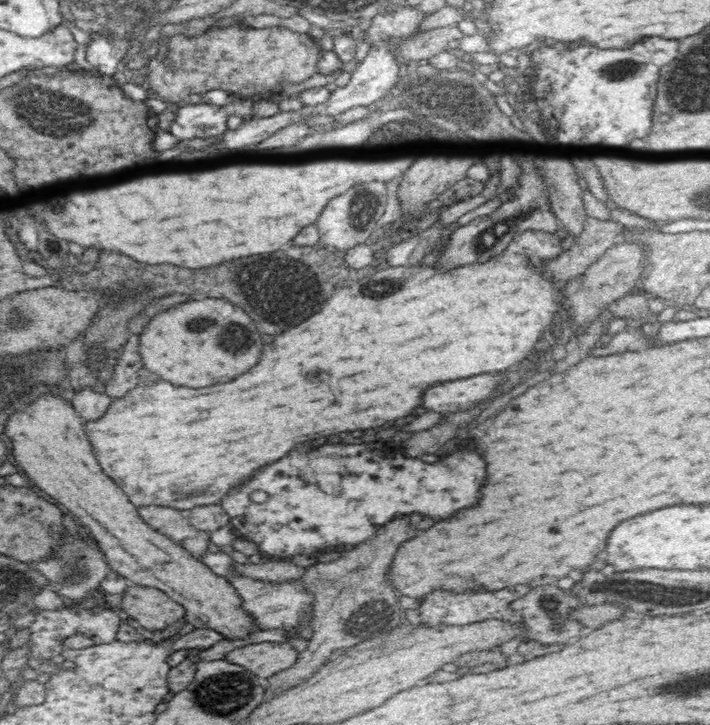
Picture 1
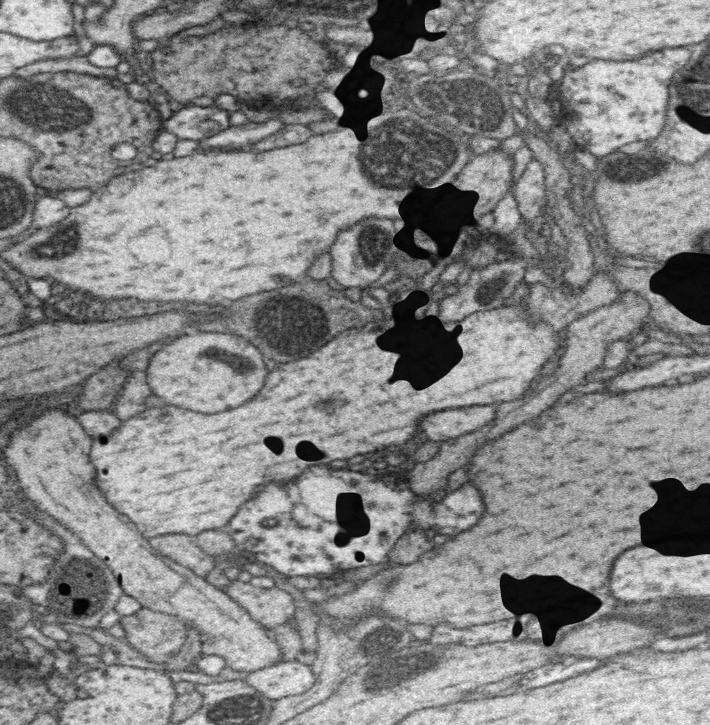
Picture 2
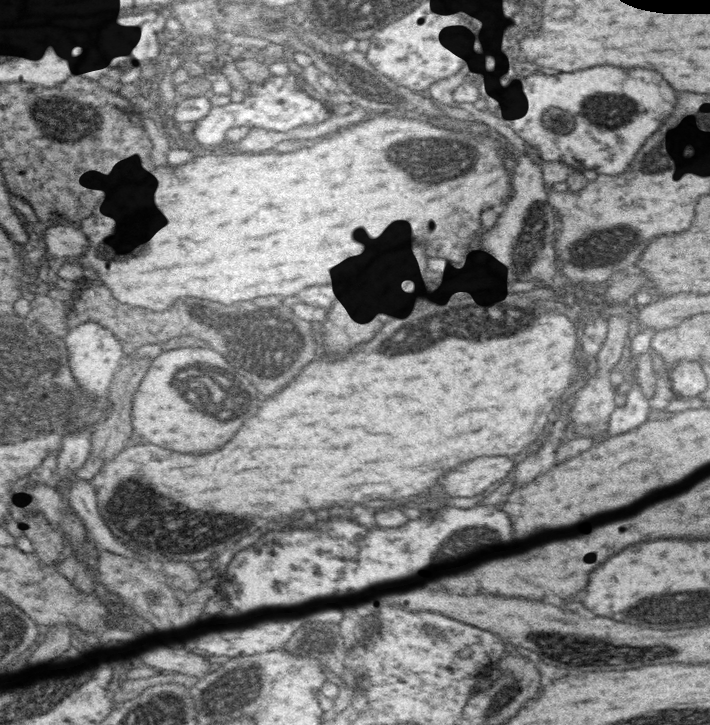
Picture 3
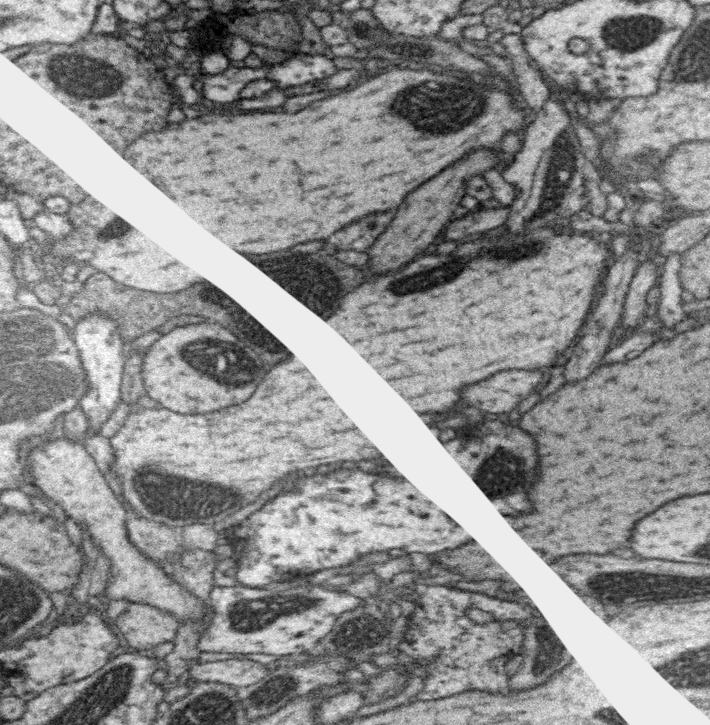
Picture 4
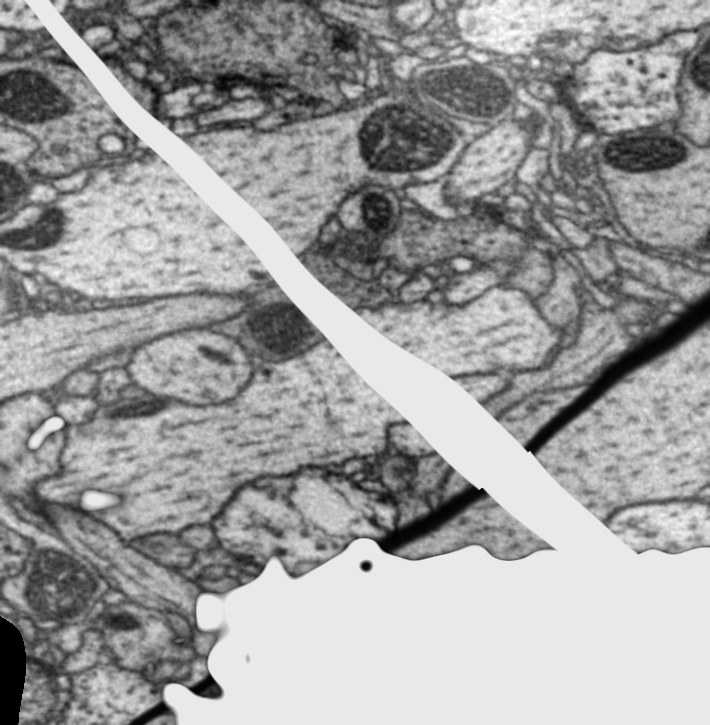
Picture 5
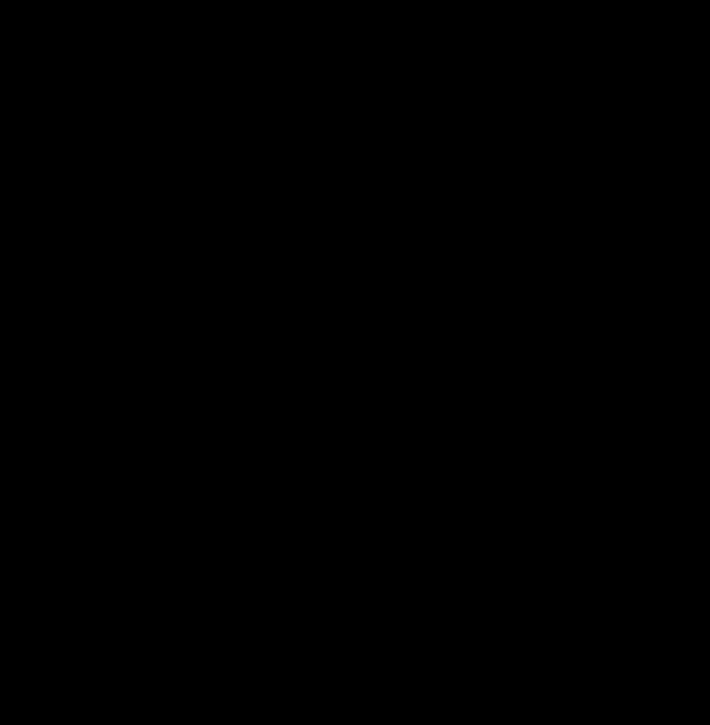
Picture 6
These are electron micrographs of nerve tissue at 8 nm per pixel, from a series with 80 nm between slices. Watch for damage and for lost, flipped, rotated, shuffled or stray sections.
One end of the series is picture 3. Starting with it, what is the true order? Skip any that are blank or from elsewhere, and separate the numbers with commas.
3, 4, 1, 2, 5

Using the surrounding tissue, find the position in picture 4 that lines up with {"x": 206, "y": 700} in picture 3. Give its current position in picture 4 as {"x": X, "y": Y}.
{"x": 249, "y": 703}

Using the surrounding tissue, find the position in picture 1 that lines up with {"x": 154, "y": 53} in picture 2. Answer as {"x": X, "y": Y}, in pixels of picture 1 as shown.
{"x": 146, "y": 53}

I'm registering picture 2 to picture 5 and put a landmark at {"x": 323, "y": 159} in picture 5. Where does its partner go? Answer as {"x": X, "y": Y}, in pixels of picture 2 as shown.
{"x": 316, "y": 183}

